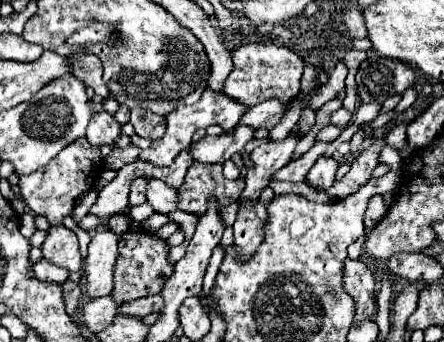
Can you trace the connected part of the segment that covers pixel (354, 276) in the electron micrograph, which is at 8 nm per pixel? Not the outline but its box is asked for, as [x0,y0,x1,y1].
[343,261,375,319]

